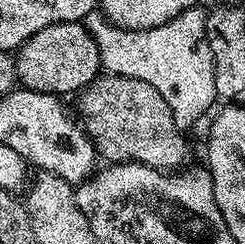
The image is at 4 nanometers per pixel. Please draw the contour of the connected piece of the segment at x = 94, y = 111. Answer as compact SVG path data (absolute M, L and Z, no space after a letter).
M100 74L80 90L76 99L80 123L102 161L110 165L133 161L168 173L186 167L185 159L189 156L186 133L177 128L166 99L147 82Z

